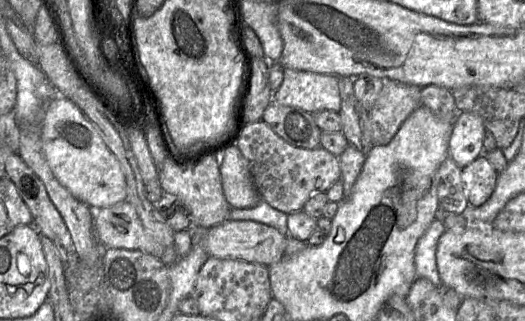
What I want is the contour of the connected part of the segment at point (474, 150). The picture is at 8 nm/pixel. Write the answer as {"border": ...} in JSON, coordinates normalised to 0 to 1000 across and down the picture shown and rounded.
{"border":[[[874,349],[855,436],[855,486],[878,520],[920,480],[926,399],[916,364],[899,349]]]}

